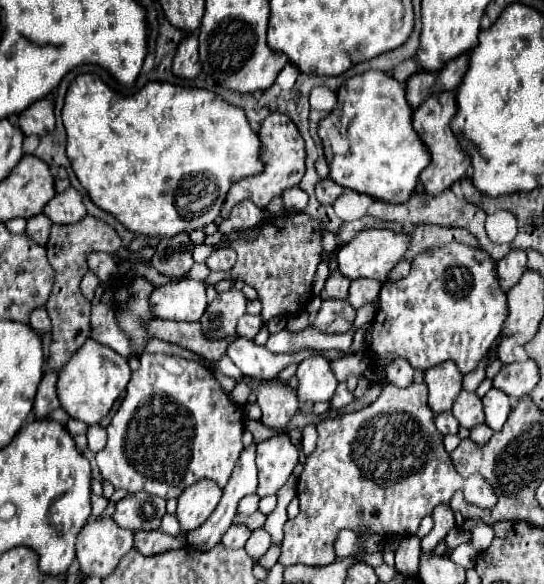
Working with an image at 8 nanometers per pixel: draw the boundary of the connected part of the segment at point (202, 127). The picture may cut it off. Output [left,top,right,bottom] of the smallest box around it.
[63,74,263,240]

